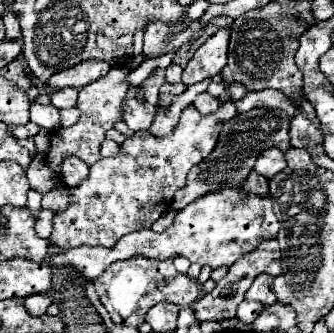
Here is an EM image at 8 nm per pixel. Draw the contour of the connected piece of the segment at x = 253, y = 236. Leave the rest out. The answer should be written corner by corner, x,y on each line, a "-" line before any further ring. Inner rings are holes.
226,186
188,204
184,210
176,214
172,226
162,234
156,234
152,230
138,230
128,236
122,236
112,248
78,246
78,248
60,250
48,260
54,266
66,266
70,270
78,270
88,280
96,280
112,262
128,260
134,256
144,256
150,260
172,260
176,256
184,256
190,262
198,262
200,266
208,264
212,268
220,268
220,266
232,266
244,254
252,252
260,242
276,238
278,228
280,222
272,212
270,196
244,194
242,188
238,186
234,188

